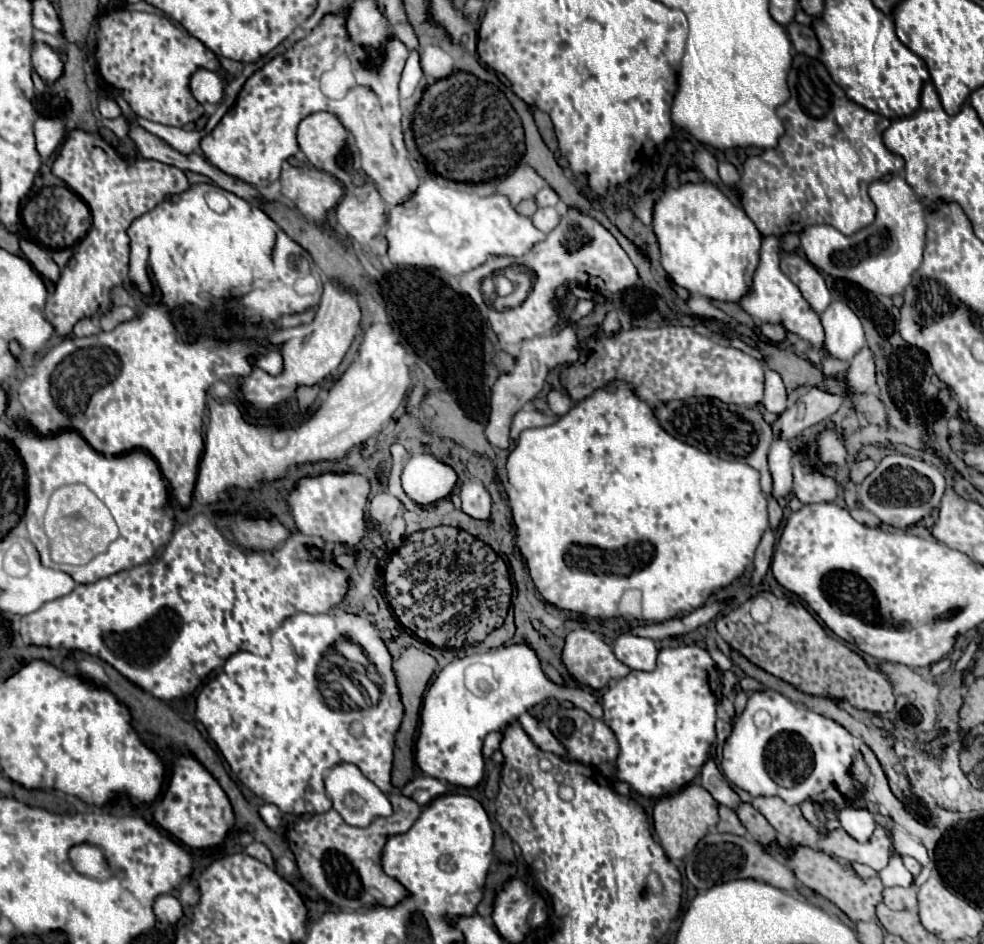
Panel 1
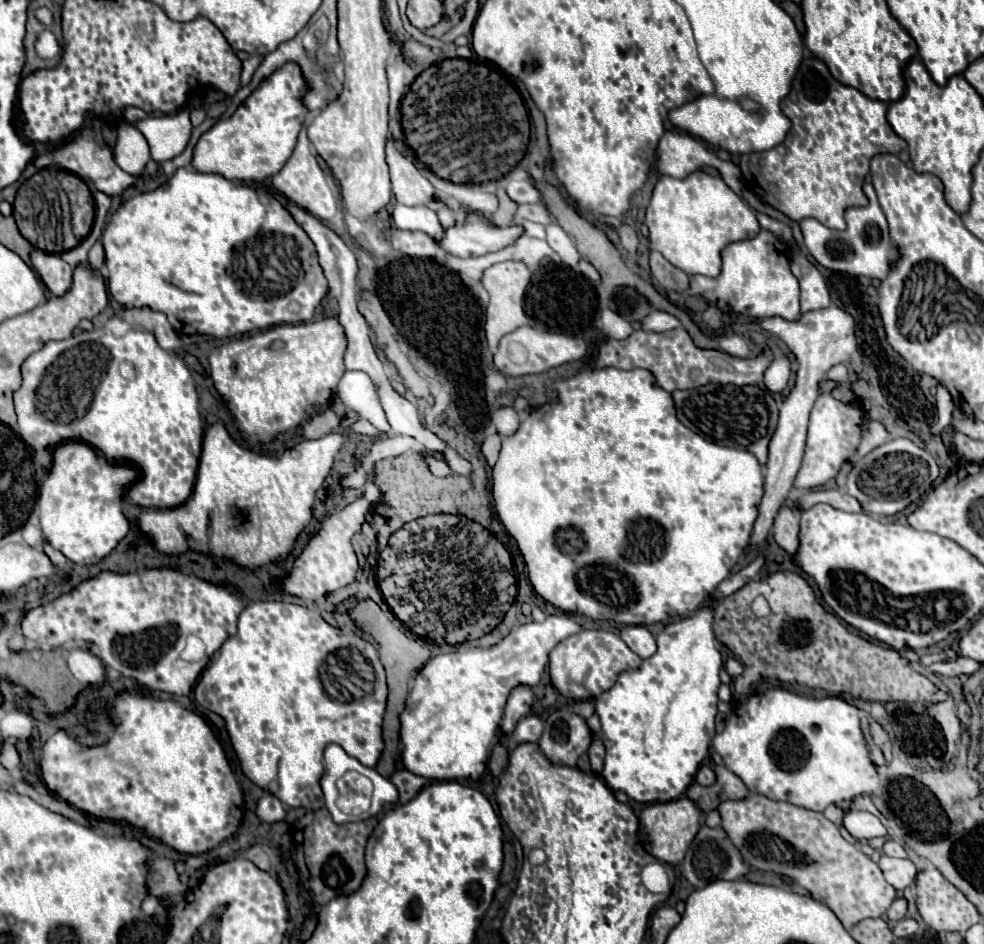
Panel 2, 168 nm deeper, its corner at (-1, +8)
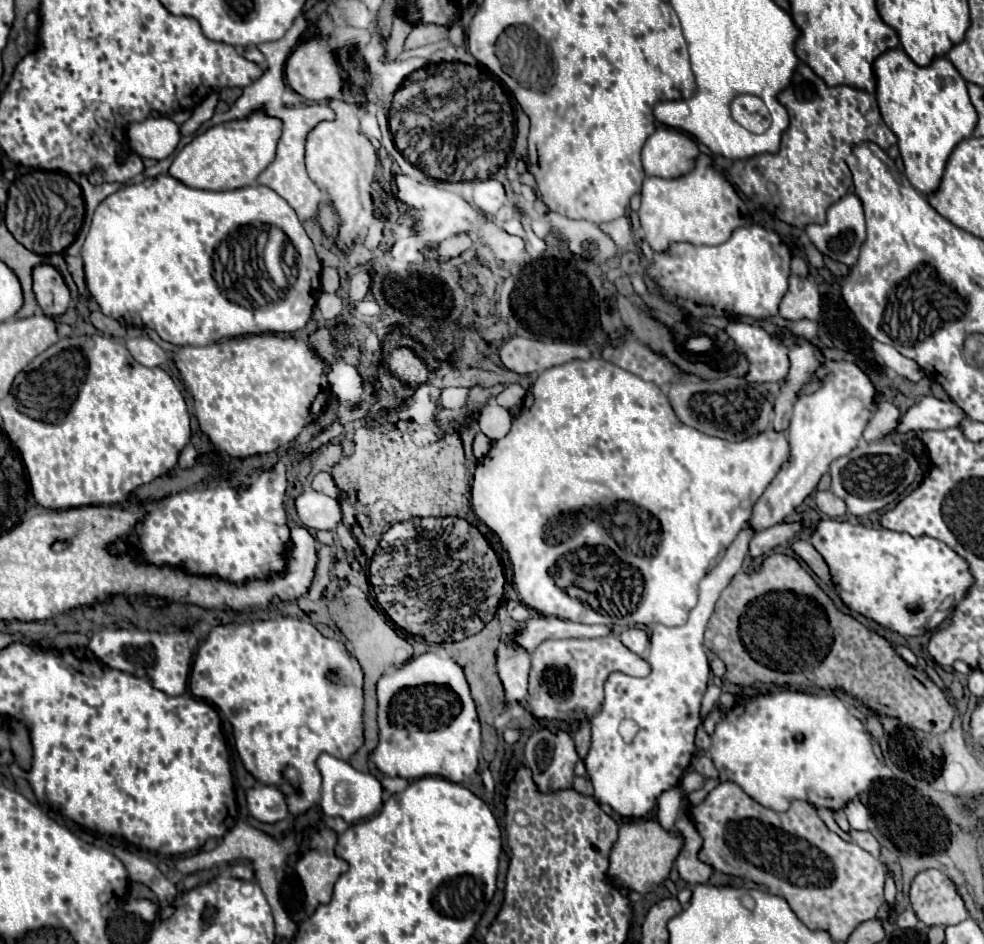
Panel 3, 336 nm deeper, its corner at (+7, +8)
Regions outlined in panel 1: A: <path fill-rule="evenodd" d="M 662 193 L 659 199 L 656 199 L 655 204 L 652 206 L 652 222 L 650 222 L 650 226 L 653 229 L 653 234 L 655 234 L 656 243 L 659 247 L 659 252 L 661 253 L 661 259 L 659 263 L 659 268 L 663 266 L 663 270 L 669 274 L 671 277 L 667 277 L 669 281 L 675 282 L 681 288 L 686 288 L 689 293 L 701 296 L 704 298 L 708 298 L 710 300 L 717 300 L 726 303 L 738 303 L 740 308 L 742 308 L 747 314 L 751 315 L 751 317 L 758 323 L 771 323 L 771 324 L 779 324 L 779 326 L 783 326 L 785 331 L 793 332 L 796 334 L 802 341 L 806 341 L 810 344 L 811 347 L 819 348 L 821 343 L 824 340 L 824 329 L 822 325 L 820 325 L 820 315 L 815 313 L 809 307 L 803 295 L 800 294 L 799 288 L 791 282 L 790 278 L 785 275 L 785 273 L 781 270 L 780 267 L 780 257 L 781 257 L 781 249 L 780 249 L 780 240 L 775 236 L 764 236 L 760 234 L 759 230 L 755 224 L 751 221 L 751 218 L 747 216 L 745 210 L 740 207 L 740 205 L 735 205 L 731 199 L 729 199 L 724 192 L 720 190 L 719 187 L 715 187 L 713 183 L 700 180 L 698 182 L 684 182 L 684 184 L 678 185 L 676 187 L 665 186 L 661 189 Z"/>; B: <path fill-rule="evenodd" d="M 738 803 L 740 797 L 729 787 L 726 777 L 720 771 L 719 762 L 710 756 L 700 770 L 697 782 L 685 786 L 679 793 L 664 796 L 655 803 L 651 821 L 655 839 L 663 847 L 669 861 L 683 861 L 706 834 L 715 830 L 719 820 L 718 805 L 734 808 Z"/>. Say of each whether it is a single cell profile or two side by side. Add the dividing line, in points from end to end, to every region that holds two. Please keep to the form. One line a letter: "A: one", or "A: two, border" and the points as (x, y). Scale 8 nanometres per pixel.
A: two, border (762, 237), (758, 251), (758, 263), (752, 274), (750, 287), (738, 302)
B: two, border (696, 782), (708, 793), (718, 804)

